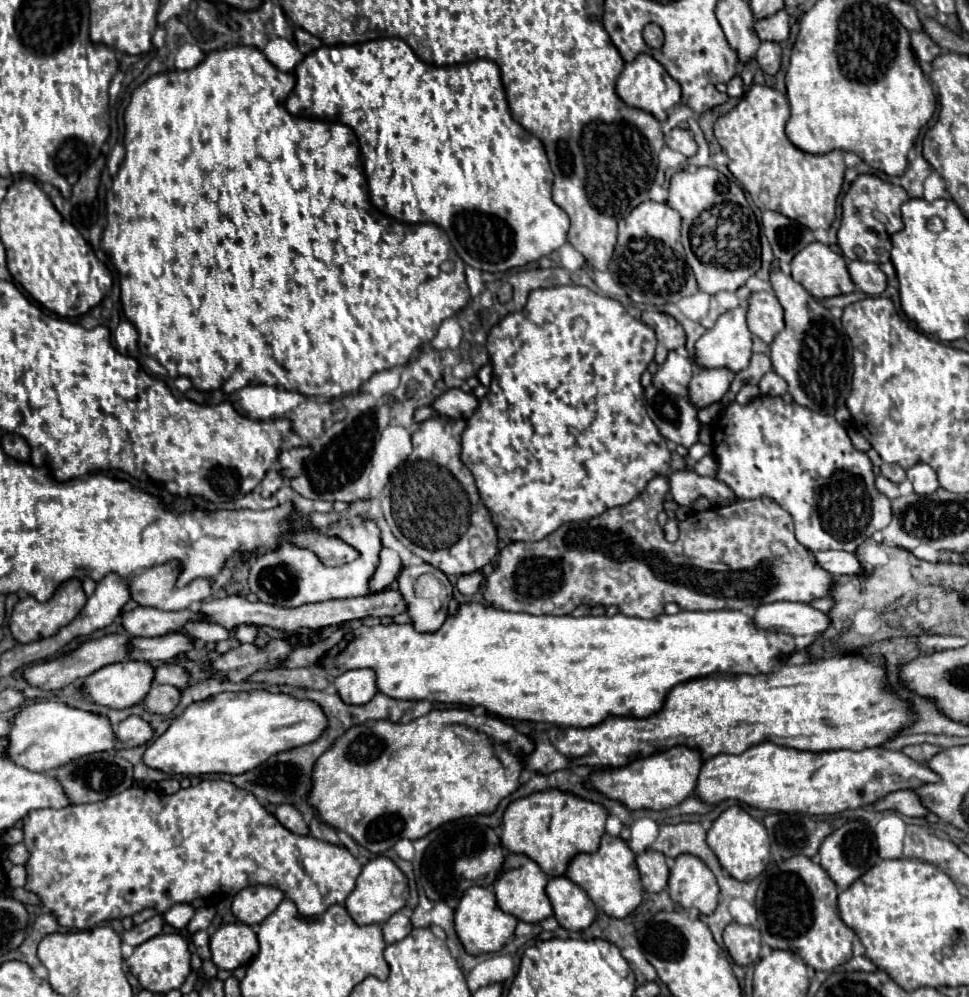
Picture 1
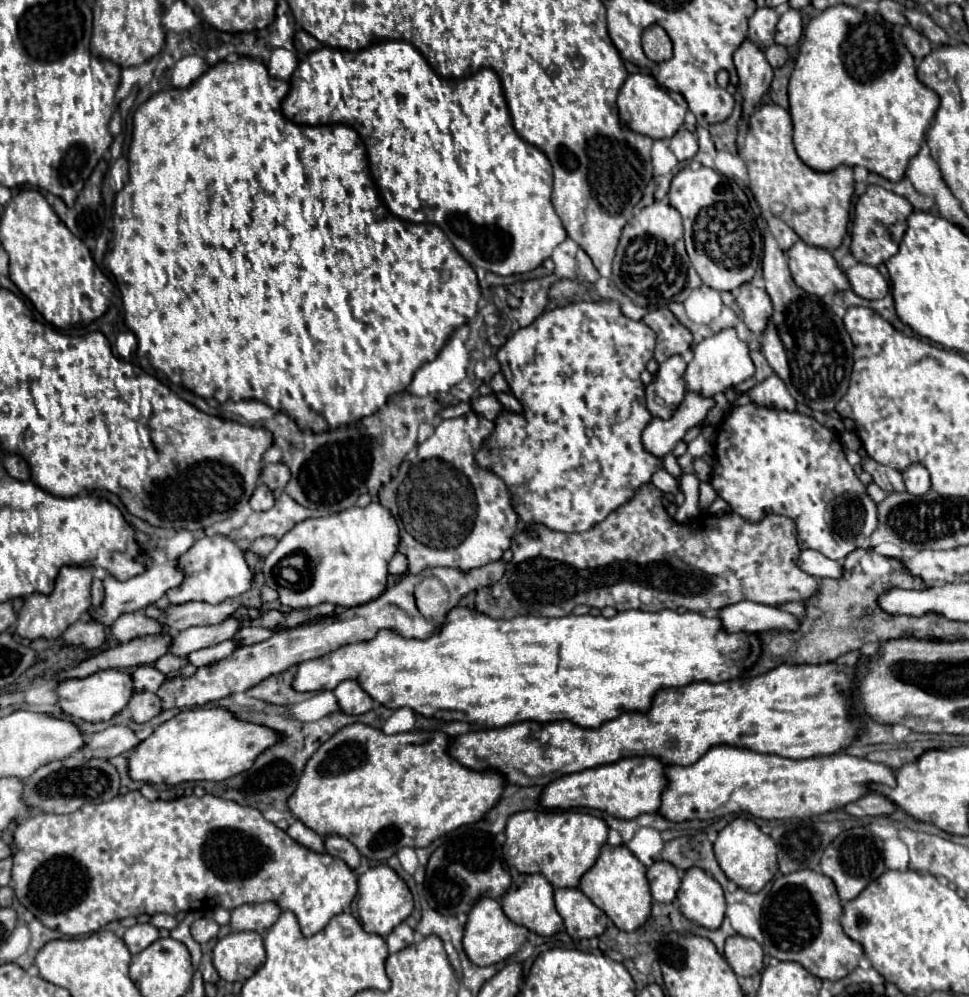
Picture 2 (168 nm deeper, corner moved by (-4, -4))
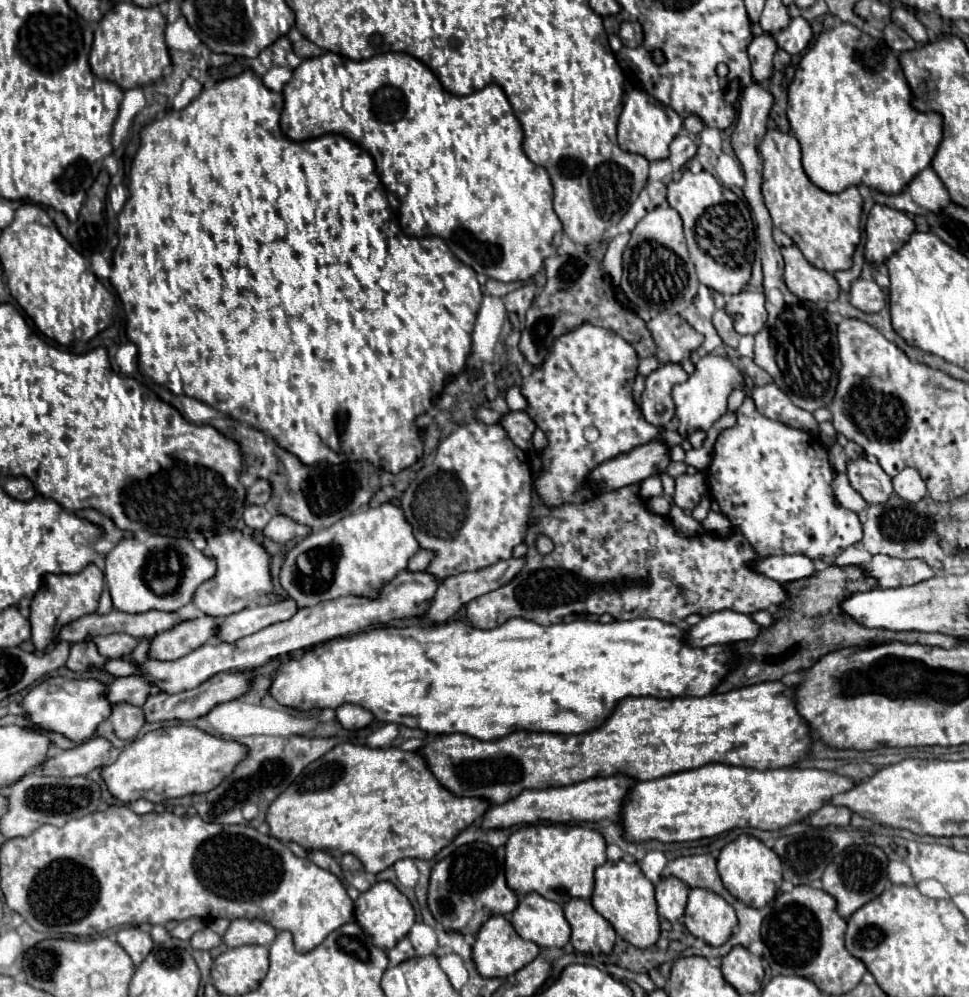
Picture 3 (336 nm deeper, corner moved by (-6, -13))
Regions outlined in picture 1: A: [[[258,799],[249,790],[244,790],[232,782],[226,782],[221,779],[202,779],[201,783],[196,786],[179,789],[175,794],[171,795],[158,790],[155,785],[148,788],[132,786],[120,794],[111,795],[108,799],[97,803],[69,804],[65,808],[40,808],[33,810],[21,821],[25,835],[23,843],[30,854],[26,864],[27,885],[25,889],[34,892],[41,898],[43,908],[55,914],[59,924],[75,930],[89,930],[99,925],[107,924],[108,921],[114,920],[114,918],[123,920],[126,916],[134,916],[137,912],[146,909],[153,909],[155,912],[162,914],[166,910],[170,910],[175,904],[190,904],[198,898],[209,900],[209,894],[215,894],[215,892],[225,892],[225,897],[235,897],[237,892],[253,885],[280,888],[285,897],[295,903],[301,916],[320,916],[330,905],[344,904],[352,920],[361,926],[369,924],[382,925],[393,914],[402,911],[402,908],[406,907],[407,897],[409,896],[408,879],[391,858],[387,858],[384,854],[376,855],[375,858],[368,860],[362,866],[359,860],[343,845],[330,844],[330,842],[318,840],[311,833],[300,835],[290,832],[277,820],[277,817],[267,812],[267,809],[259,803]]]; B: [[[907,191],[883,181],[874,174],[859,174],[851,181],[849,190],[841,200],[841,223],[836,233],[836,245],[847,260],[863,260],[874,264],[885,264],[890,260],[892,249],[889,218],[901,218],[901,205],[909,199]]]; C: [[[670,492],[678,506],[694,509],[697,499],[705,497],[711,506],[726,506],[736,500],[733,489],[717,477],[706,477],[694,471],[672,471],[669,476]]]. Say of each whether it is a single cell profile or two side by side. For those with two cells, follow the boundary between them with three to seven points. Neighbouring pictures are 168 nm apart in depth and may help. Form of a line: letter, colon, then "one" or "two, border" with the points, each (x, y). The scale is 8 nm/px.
A: two, border (362, 866), (361, 871), (356, 877), (354, 888), (348, 894), (344, 903)
B: one
C: one

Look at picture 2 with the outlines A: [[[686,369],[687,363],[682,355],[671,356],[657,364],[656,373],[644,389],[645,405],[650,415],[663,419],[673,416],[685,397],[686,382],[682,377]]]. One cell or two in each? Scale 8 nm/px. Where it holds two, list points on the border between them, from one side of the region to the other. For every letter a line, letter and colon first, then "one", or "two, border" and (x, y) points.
A: one

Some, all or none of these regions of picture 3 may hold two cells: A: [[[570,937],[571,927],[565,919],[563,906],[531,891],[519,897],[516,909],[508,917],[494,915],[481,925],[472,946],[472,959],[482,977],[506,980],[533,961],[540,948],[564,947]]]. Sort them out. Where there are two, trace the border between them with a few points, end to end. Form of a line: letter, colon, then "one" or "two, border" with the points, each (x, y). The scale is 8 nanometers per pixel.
A: two, border (508, 916), (510, 924), (523, 938), (532, 940), (540, 947)

